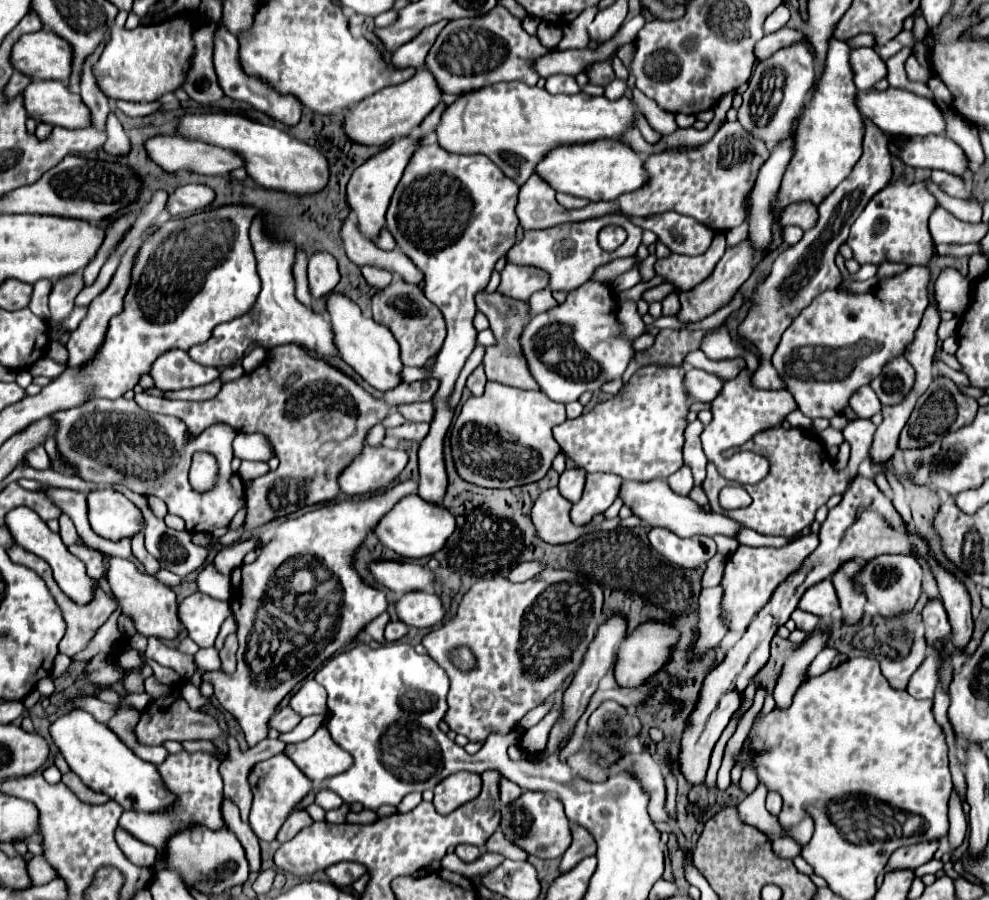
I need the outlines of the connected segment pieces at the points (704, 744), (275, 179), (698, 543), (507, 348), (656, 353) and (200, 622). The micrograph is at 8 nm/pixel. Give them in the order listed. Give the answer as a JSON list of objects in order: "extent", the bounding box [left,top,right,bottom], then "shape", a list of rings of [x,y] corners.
[{"extent":[678,476,972,784],"shape":[[[856,476],[852,480],[850,488],[842,496],[842,502],[834,510],[830,510],[826,522],[820,528],[818,538],[820,538],[818,548],[802,562],[800,570],[792,572],[774,590],[770,602],[758,612],[756,620],[750,622],[750,628],[738,640],[738,644],[734,644],[734,648],[730,648],[724,662],[720,666],[716,666],[704,678],[704,684],[698,694],[698,702],[696,702],[692,714],[688,716],[686,728],[682,732],[682,744],[680,744],[680,754],[678,754],[680,772],[686,778],[686,782],[690,782],[690,784],[704,782],[712,748],[718,742],[724,728],[728,726],[732,714],[738,710],[740,692],[746,690],[748,680],[754,678],[756,672],[766,664],[766,660],[770,656],[770,640],[776,634],[778,626],[782,626],[790,618],[790,614],[794,612],[794,608],[798,604],[798,598],[816,582],[832,576],[846,560],[866,562],[878,554],[908,554],[908,556],[918,554],[920,558],[926,560],[926,564],[930,566],[930,572],[934,574],[934,578],[938,582],[940,598],[944,602],[944,608],[948,612],[948,620],[952,626],[952,646],[964,648],[970,642],[972,614],[970,614],[970,594],[968,594],[966,586],[930,556],[928,542],[916,530],[912,530],[910,526],[904,524],[902,516],[896,512],[892,502],[878,490],[874,480],[862,478],[862,476]]]},{"extent":[176,112,328,194],"shape":[[[210,112],[210,114],[184,114],[176,122],[176,132],[190,140],[202,140],[206,144],[232,150],[244,160],[248,176],[264,188],[286,190],[292,194],[312,194],[326,186],[328,164],[326,158],[318,152],[318,148],[298,142],[296,138],[274,126],[252,122],[238,114]]]},{"extent":[648,528,716,568],"shape":[[[652,528],[648,538],[654,550],[658,550],[668,562],[682,568],[698,568],[716,554],[716,544],[708,536],[680,538],[666,528]]]},{"extent":[476,292,540,390],"shape":[[[480,292],[476,296],[476,306],[490,320],[490,328],[492,328],[496,340],[498,340],[496,346],[486,348],[486,354],[484,354],[484,360],[482,360],[482,366],[486,370],[488,380],[502,382],[502,384],[508,384],[508,386],[516,386],[516,388],[522,388],[522,390],[540,390],[538,384],[534,384],[534,378],[530,376],[530,372],[526,372],[526,364],[522,360],[522,352],[518,350],[518,336],[520,336],[522,328],[530,320],[528,304],[522,302],[522,300],[504,298],[498,292],[494,292],[494,294]]]},{"extent":[622,330,706,382],"shape":[[[660,330],[656,334],[654,344],[648,350],[642,352],[634,352],[626,372],[622,374],[622,380],[628,382],[630,376],[646,366],[646,364],[670,364],[670,366],[680,366],[684,354],[688,354],[690,350],[696,350],[700,346],[700,340],[706,332],[692,332],[692,330]]]},{"extent":[178,592,230,648],"shape":[[[196,592],[182,600],[178,606],[178,618],[188,630],[188,636],[200,646],[210,648],[220,632],[222,622],[230,616],[230,604],[214,600],[202,592]]]}]

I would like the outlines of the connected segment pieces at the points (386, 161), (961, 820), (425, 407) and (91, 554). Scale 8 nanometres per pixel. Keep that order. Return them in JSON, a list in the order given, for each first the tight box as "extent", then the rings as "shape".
[{"extent":[348,136,418,240],"shape":[[[414,136],[400,138],[398,142],[394,142],[386,150],[378,152],[368,162],[364,162],[360,168],[354,170],[354,174],[348,182],[348,204],[356,212],[358,228],[366,238],[374,240],[380,234],[380,230],[384,228],[384,224],[386,224],[384,216],[386,216],[390,198],[392,198],[394,188],[400,182],[402,172],[404,172],[404,168],[406,168],[406,164],[408,164],[408,160],[410,160],[410,156],[414,154],[416,148],[418,148],[418,142],[416,142]]]},{"extent":[948,792,966,854],"shape":[[[952,792],[950,796],[950,810],[948,810],[948,820],[950,820],[950,832],[948,832],[948,844],[950,844],[950,854],[962,844],[962,840],[966,838],[966,816],[962,812],[962,804],[958,800],[958,794]]]},{"extent":[396,402,434,422],"shape":[[[420,402],[420,404],[406,404],[402,408],[396,408],[408,422],[432,422],[434,418],[434,404],[432,402]]]},{"extent":[70,544,106,580],"shape":[[[74,544],[74,546],[70,546],[70,552],[72,552],[78,560],[84,562],[86,574],[88,574],[90,578],[96,580],[96,578],[100,578],[100,576],[106,574],[106,558],[104,558],[98,550],[88,548],[86,544]]]}]

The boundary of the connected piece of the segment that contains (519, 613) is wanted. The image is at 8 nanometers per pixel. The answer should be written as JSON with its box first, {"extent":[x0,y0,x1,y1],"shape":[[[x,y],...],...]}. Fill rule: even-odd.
{"extent":[422,568,602,742],"shape":[[[548,568],[532,580],[520,584],[510,582],[504,576],[478,580],[462,596],[456,616],[442,622],[440,626],[436,626],[436,630],[428,632],[422,638],[422,646],[450,676],[448,712],[444,716],[444,722],[450,726],[450,730],[480,742],[484,742],[490,732],[508,734],[510,730],[514,730],[514,726],[528,710],[542,704],[550,694],[560,688],[564,678],[578,670],[582,656],[602,620],[602,602],[602,590],[596,584],[580,582],[580,576],[570,570]],[[460,646],[468,646],[472,650],[478,668],[470,672],[460,672],[452,664],[450,652]]]}

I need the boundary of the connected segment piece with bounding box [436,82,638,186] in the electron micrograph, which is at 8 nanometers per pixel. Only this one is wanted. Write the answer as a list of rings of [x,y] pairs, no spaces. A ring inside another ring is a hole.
[[[502,82],[502,84],[470,90],[464,96],[460,96],[456,102],[446,106],[440,116],[440,124],[436,126],[436,136],[438,136],[438,144],[448,152],[488,156],[508,178],[512,178],[518,186],[522,186],[534,174],[534,166],[538,164],[538,160],[542,160],[542,156],[546,156],[546,152],[550,152],[550,148],[558,144],[590,142],[602,136],[618,138],[620,134],[626,132],[628,126],[636,124],[634,112],[638,112],[638,106],[628,98],[620,98],[612,102],[604,96],[596,98],[584,92],[574,96],[564,96],[564,94],[552,96],[538,86],[526,86],[520,82]]]

